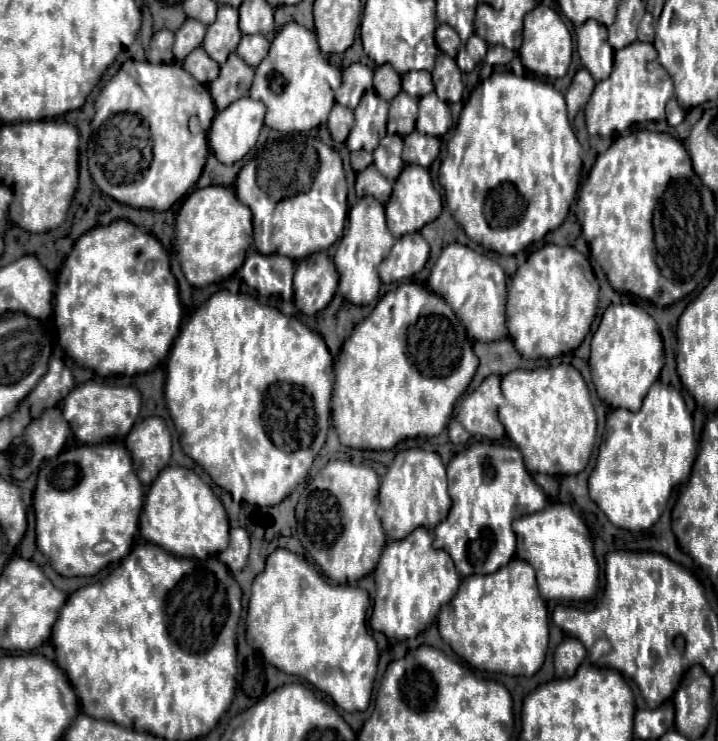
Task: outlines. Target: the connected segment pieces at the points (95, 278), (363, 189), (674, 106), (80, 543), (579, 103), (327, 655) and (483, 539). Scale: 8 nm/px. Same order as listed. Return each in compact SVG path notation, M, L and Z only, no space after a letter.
M129 220L109 226L95 226L85 232L67 256L58 273L55 291L55 324L58 342L77 364L95 370L100 376L135 376L155 368L169 354L181 326L181 300L175 276L169 268L169 254L155 236L139 230Z
M369 166L369 168L365 168L363 172L357 174L355 188L357 188L357 196L359 198L375 196L375 200L385 204L389 200L389 196L391 196L393 184L385 176L381 176L375 166Z
M671 98L671 100L667 102L667 122L669 122L671 126L677 126L677 124L683 122L683 118L685 118L685 110L677 104L675 98Z
M123 444L77 446L45 462L35 498L37 548L61 576L93 576L131 551L143 508L143 486Z
M581 68L575 76L573 76L573 82L565 94L565 100L567 100L567 108L569 108L569 120L575 118L575 114L587 104L587 100L591 98L591 92L595 88L595 80L591 78L591 74Z
M279 548L267 558L265 570L253 580L251 600L247 608L247 638L249 644L265 656L265 660L279 670L301 676L321 692L329 694L333 702L347 712L367 710L371 702L379 650L373 636L367 630L369 594L355 586L329 584L321 574L301 556Z
M477 442L465 452L459 452L447 466L447 478L453 506L447 520L433 532L435 548L449 552L461 576L497 572L515 554L511 522L515 516L543 510L547 506L545 492L525 470L523 456L517 448L487 442Z

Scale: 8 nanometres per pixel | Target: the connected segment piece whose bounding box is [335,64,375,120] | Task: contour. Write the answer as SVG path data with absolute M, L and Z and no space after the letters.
M351 64L342 71L342 84L335 94L335 100L343 106L349 106L353 110L353 120L355 120L355 106L358 106L361 96L371 89L375 91L373 70L363 64Z

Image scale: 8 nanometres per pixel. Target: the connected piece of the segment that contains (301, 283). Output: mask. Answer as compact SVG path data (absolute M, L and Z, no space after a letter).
M317 252L299 262L299 272L293 278L295 306L303 314L317 314L337 292L339 274L327 252Z

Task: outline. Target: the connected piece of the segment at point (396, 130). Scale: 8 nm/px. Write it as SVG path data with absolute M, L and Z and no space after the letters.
M399 92L391 100L391 110L389 110L389 124L387 132L389 134L399 134L407 136L409 132L415 130L415 120L417 120L418 100L411 98L405 92Z

